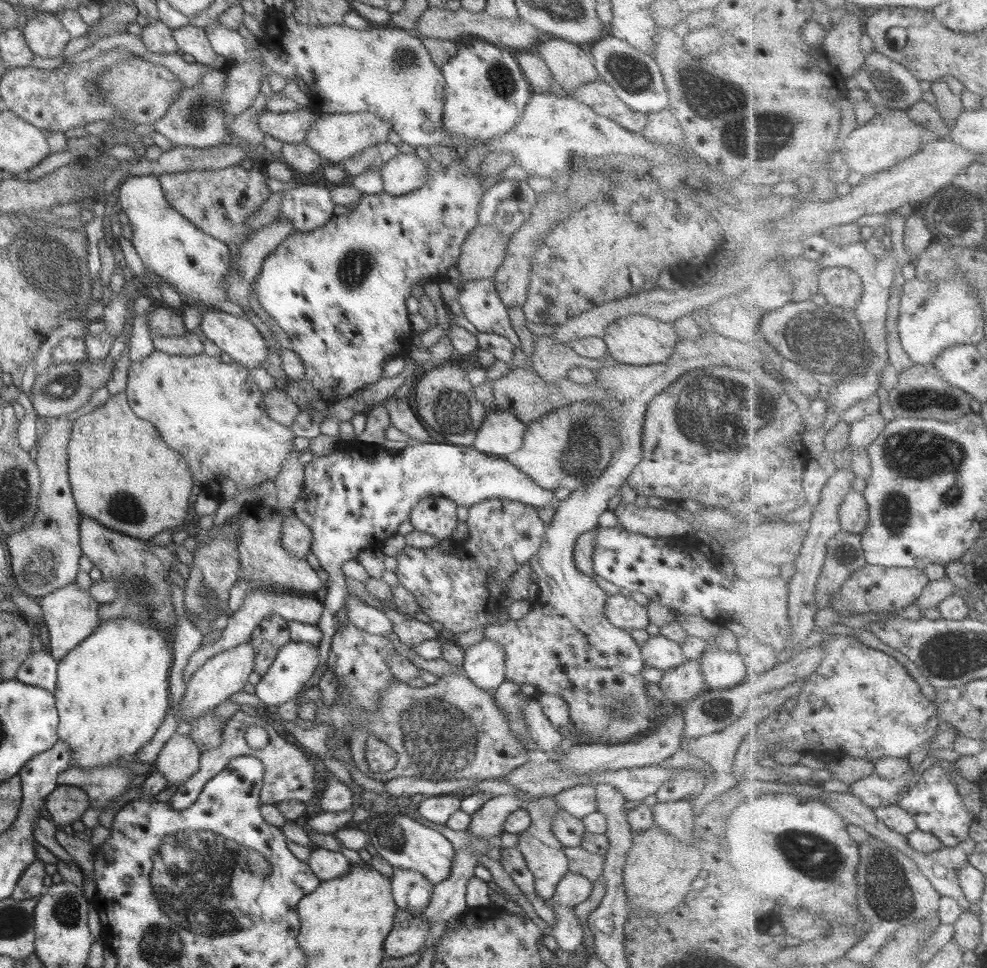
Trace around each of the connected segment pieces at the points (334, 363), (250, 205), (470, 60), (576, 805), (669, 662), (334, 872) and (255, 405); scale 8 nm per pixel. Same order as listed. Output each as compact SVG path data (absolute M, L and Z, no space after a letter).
M460 154L457 161L450 163L448 168L445 168L441 163L435 160L424 160L424 168L426 168L426 181L422 188L403 195L391 196L390 194L362 194L352 206L350 213L345 215L333 215L326 223L308 232L293 232L282 244L280 244L272 254L268 255L262 263L261 271L256 277L255 289L259 303L264 307L268 314L279 324L279 327L290 338L292 350L298 355L304 367L304 384L307 384L309 392L316 393L319 399L327 404L334 403L340 399L351 396L375 382L378 382L383 377L383 368L385 362L394 357L400 357L404 353L408 353L408 347L412 343L414 334L409 312L404 302L410 296L412 286L416 284L423 276L432 281L439 282L448 278L447 271L452 265L456 265L462 254L462 244L470 234L470 231L479 224L478 209L479 202L482 196L486 194L483 188L483 181L488 175L484 175L482 165L477 168L474 173L470 173L466 165L464 165L465 154Z
M257 163L251 170L233 165L229 168L215 170L185 171L162 174L157 177L162 185L165 199L184 218L196 228L220 240L223 244L242 245L256 230L247 223L248 218L258 211L262 203L270 197L266 181L269 179L262 165Z
M478 37L460 39L456 54L440 70L445 78L444 130L462 146L483 145L510 132L520 122L528 99L534 92L508 48Z
M579 784L567 788L553 797L562 810L579 819L597 811L595 787L589 784Z
M651 636L641 645L643 662L647 667L658 668L662 672L680 666L686 660L681 646L666 636Z
M322 847L310 851L306 864L321 881L348 876L348 872L352 870L351 862L339 850L333 851Z
M155 350L148 358L130 363L127 384L128 386L126 386L125 392L130 408L134 411L134 414L139 416L142 420L147 420L149 423L152 423L159 430L165 443L170 448L176 449L176 452L179 452L186 459L188 466L191 468L193 479L201 482L202 490L213 498L216 498L220 503L234 498L234 496L248 488L254 488L254 486L260 485L261 482L266 482L266 480L270 479L273 480L282 468L282 461L290 452L294 451L292 439L295 437L295 434L288 426L284 426L272 420L267 415L262 390L260 390L258 384L250 376L248 367L242 366L241 364L236 362L224 363L220 357L208 356L207 354L196 356L170 356L165 352Z

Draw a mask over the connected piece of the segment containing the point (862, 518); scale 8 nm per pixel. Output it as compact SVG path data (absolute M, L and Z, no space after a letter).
M853 488L841 508L843 530L862 534L871 523L871 505L864 492Z

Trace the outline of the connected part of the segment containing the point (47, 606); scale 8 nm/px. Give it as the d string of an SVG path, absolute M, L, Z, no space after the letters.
M76 581L41 598L39 606L42 607L44 623L50 635L48 638L50 651L48 652L57 662L60 662L82 641L88 639L88 636L91 636L100 624L100 617L98 617L100 604L90 597L89 591L80 589Z

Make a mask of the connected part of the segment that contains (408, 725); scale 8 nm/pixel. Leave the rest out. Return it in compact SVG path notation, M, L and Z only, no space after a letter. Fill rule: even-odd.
M452 667L452 670L448 670L448 672L446 672L444 676L440 676L435 683L429 684L426 687L410 687L408 686L408 683L392 680L392 682L388 684L388 686L379 694L379 697L377 698L377 708L379 708L379 711L372 717L372 720L368 722L368 726L366 726L366 728L356 728L356 730L352 732L352 736L350 736L349 751L351 758L356 763L356 766L364 774L366 774L366 776L383 781L384 783L387 780L396 777L416 777L420 779L433 780L434 782L460 779L487 780L506 776L509 772L512 772L515 768L518 768L520 765L523 765L526 761L528 761L528 749L522 747L521 744L519 744L520 741L518 741L518 739L510 733L510 729L508 729L508 721L506 721L505 716L503 718L502 711L497 707L497 704L495 703L495 700L492 699L492 696L488 694L488 691L478 688L476 684L465 676L465 672L458 670L458 668ZM370 735L376 737L376 739L381 742L388 744L388 746L391 746L397 752L397 763L394 770L388 771L387 773L374 772L366 764L365 746Z

